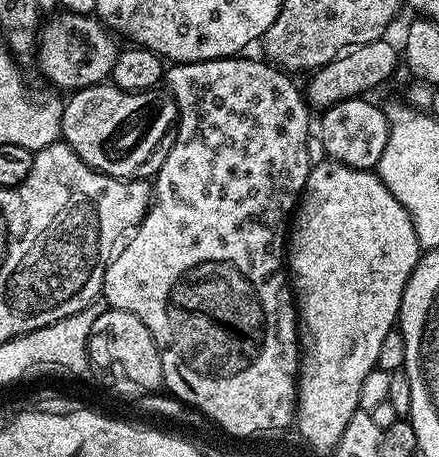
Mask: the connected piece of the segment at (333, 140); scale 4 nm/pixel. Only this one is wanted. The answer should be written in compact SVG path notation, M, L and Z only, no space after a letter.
M351 97L336 105L322 110L317 121L317 137L323 144L323 149L328 158L339 161L354 169L374 170L381 159L381 151L385 151L385 143L389 139L391 128L387 126L387 114L379 109L373 102L363 97Z

